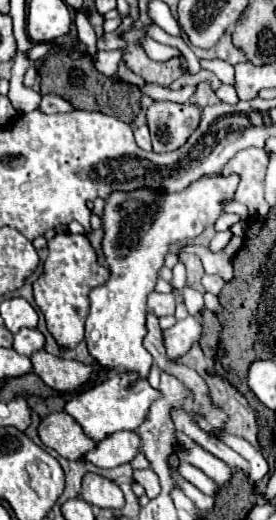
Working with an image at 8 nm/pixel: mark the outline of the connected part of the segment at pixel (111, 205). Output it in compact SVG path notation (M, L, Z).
M204 176L178 194L152 194L150 190L112 192L106 200L102 218L104 256L110 278L90 292L90 312L86 318L86 344L92 358L110 370L134 372L146 378L152 356L142 344L146 334L146 296L154 290L164 256L176 242L186 242L200 234L200 228L212 226L222 214L222 200L232 200L238 176Z

